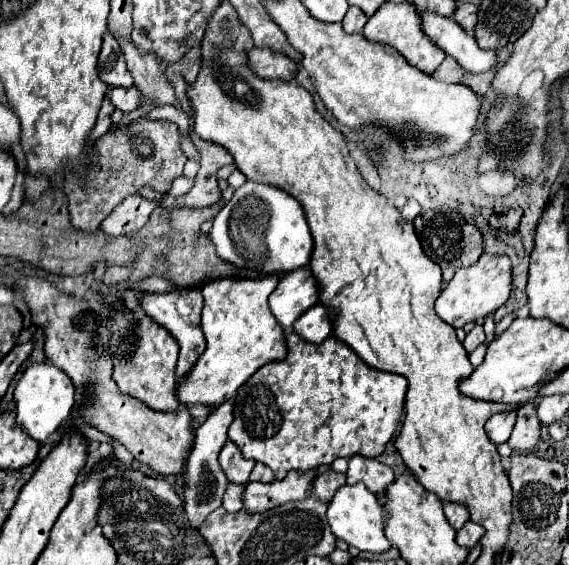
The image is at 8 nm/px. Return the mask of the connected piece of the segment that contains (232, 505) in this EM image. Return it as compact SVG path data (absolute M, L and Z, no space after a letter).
M228 484L226 494L224 494L224 504L222 504L228 512L236 512L244 506L244 502L242 502L244 488L246 488L246 484Z

